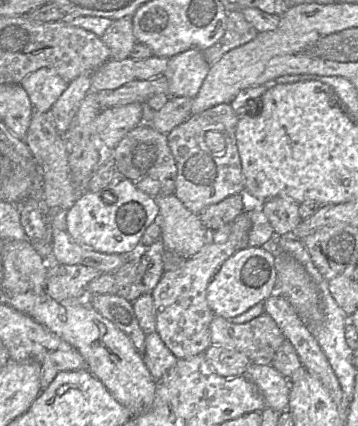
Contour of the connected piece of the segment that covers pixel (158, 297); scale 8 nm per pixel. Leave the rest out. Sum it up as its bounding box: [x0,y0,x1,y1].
[151,210,252,359]

